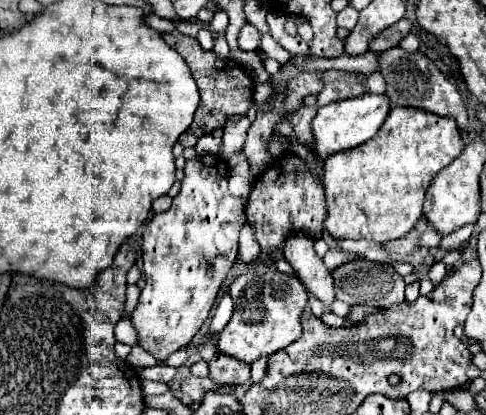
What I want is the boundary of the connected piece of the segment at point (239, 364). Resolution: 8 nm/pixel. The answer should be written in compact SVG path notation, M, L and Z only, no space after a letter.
M220 351L214 353L208 367L210 367L210 379L214 383L238 385L250 379L250 365L244 365L244 361L236 361L234 357L224 357Z

